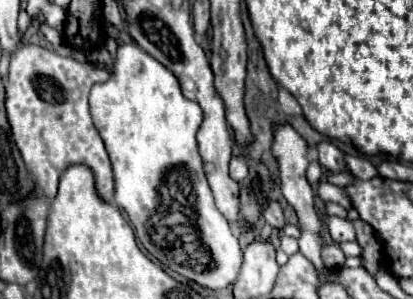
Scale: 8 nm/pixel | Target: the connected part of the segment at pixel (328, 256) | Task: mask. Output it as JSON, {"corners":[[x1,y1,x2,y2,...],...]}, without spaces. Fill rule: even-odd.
{"corners":[[335,243,325,245,325,249,323,249,323,261,325,261,325,265,329,269,345,267,345,255,343,255,343,251]]}

